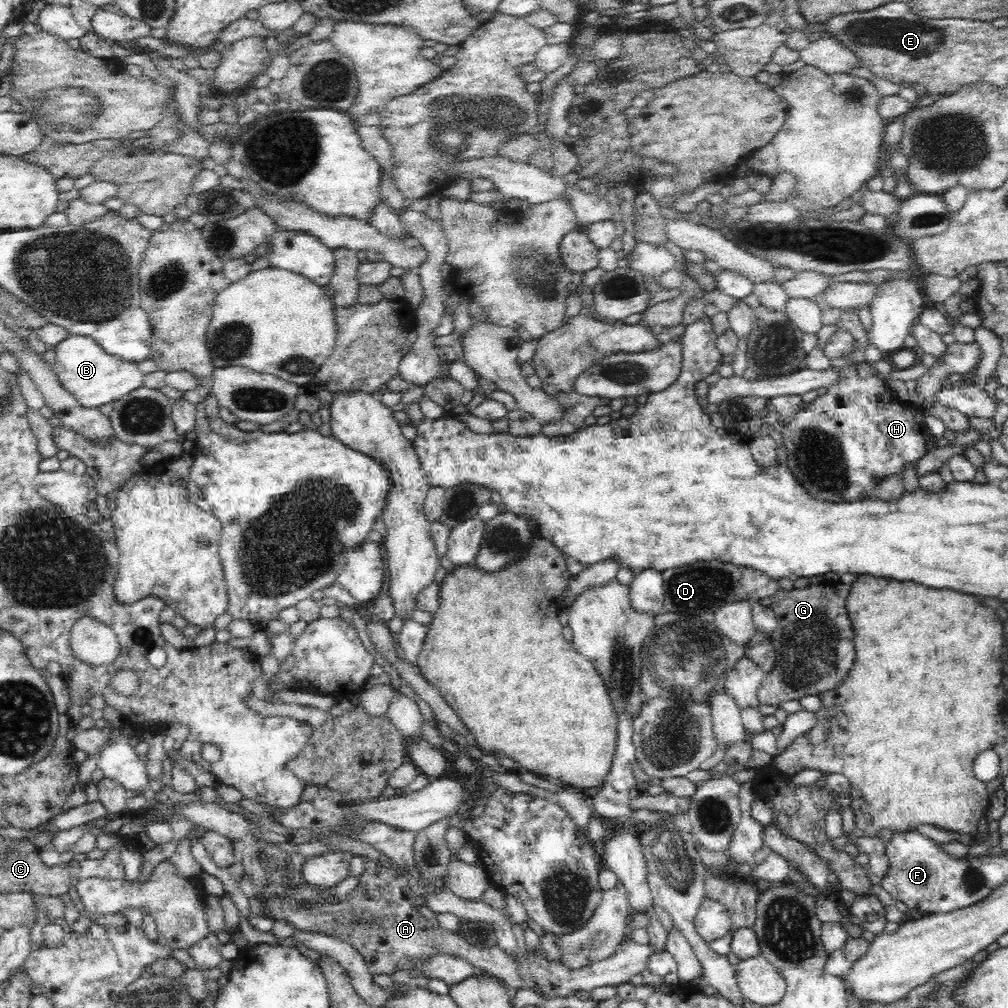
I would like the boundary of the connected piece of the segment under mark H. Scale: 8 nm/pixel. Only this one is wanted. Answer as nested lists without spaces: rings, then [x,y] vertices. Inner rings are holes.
[[[860,363],[856,370],[852,366],[844,368],[842,380],[834,381],[827,388],[828,394],[818,395],[810,403],[802,403],[801,409],[788,417],[781,429],[783,446],[787,450],[787,465],[800,484],[818,500],[842,502],[842,500],[868,499],[874,494],[876,487],[885,476],[900,474],[906,462],[916,464],[916,461],[929,450],[937,449],[944,442],[933,437],[924,423],[922,406],[915,406],[910,401],[899,401],[892,392],[876,378],[876,368],[868,363]]]

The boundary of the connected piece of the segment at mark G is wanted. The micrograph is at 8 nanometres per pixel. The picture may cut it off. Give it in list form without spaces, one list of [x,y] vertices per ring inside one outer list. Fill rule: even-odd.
[[[824,581],[804,588],[794,587],[791,590],[779,588],[776,594],[768,596],[767,599],[757,600],[758,604],[770,607],[779,620],[779,626],[772,632],[770,638],[776,652],[776,666],[767,673],[760,685],[757,698],[761,704],[778,708],[781,702],[798,701],[804,696],[820,696],[822,692],[838,688],[842,680],[846,679],[855,659],[854,630],[847,613],[847,596],[850,587],[850,584],[842,582]]]

